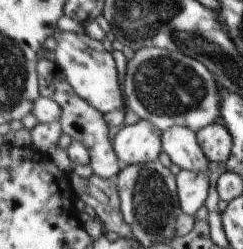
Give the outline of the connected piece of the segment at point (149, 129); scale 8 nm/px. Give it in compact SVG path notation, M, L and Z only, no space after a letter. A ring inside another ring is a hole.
M141 119L134 125L123 127L119 134L116 134L113 142L115 144L117 154L120 155L120 162L124 166L131 166L133 164L143 164L151 161L159 160L161 152L164 150L164 131L157 128L151 120Z

